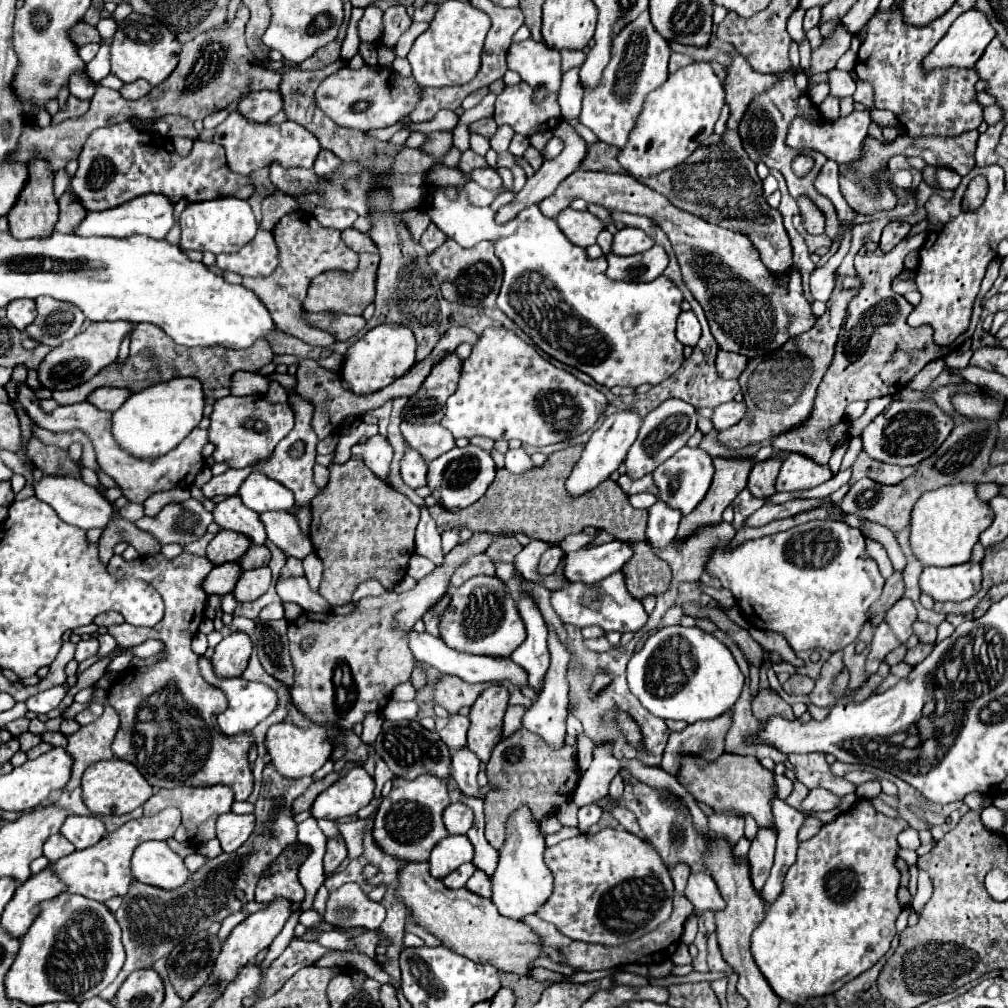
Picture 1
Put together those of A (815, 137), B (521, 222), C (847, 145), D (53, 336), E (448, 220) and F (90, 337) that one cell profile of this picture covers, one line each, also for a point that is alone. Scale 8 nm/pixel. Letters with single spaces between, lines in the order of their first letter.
A C
B E
D
F

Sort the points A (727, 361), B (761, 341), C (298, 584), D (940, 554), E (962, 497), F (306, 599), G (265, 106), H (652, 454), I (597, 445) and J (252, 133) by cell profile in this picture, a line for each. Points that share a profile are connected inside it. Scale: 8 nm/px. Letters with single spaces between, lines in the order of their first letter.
A
B
C F
D E
G
H
I
J

